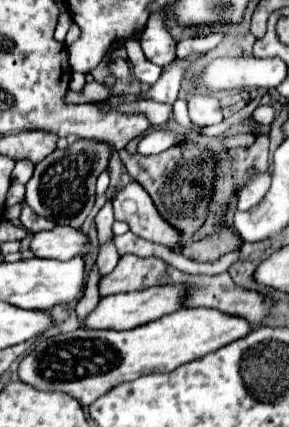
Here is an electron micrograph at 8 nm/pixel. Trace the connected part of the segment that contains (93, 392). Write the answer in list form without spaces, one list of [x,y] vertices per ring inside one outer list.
[[[180,308],[166,318],[124,332],[78,328],[36,344],[34,350],[20,362],[18,376],[22,382],[40,390],[60,390],[74,396],[82,406],[90,406],[96,398],[100,398],[100,394],[106,394],[120,382],[152,372],[172,372],[180,364],[198,360],[234,340],[244,338],[248,330],[250,322],[246,318],[236,318],[212,308]]]

